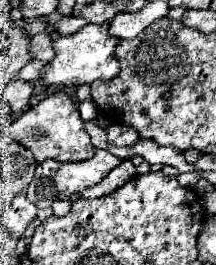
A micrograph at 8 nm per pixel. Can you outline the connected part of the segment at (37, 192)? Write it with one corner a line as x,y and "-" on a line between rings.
95,148
95,156
91,160
85,162
39,162
35,176
27,188
27,198
29,202
33,202
37,208
49,208
55,200
69,200
73,194
81,192
87,186
93,186
97,182
101,182
117,164
121,162
121,158
113,156
107,150

